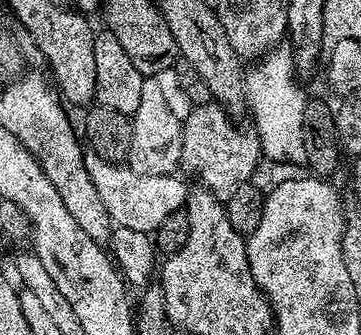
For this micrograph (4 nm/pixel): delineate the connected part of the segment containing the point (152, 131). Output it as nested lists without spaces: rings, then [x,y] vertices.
[[[174,68],[144,77],[141,103],[131,117],[133,143],[126,159],[130,169],[141,175],[171,175],[180,168],[183,160],[183,128],[192,104],[189,99],[185,99],[185,91],[181,91],[181,82],[177,80]]]

